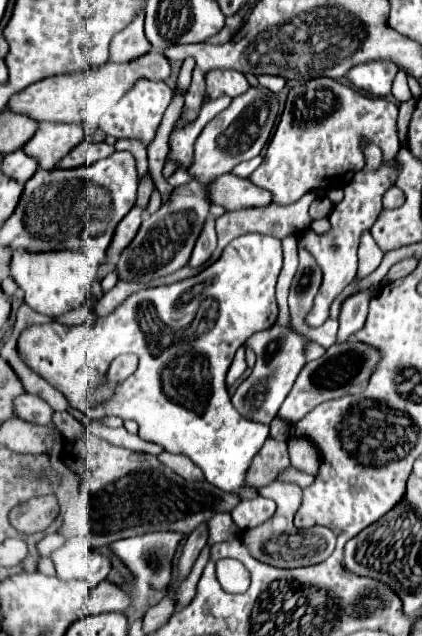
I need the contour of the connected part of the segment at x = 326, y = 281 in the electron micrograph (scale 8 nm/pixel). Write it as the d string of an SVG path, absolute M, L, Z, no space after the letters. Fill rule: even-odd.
M371 142L365 144L363 156L367 160L365 170L353 178L353 184L345 186L345 198L331 212L331 226L333 228L327 234L317 234L315 230L309 228L297 238L299 246L305 248L309 254L313 254L313 258L317 261L323 274L321 288L315 296L315 304L313 304L311 312L305 316L305 324L309 324L309 326L321 326L327 320L331 302L337 298L337 294L343 292L345 286L349 286L349 282L356 278L359 236L363 230L369 230L371 224L375 222L379 210L383 208L381 198L383 198L385 190L389 190L393 184L393 170L391 170L393 162L387 162L387 164L381 162L379 146L375 146ZM373 168L377 168L377 170L373 170Z

